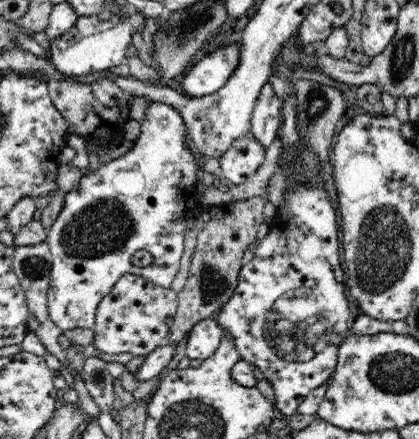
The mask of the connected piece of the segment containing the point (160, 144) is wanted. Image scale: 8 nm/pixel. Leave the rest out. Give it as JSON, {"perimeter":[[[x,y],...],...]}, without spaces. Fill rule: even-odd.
{"perimeter":[[[157,102],[150,103],[147,110],[147,117],[141,124],[141,136],[135,141],[135,146],[129,153],[126,153],[123,157],[114,159],[114,161],[110,161],[108,164],[100,164],[94,172],[82,176],[75,188],[64,193],[65,196],[62,209],[60,210],[60,213],[58,213],[58,217],[56,217],[56,221],[54,221],[53,225],[50,227],[50,230],[47,231],[46,240],[53,259],[50,277],[51,283],[46,295],[46,299],[48,300],[48,312],[50,312],[50,318],[54,320],[54,323],[64,331],[66,329],[72,329],[73,327],[89,327],[92,329],[94,325],[95,309],[100,303],[101,297],[105,293],[108,293],[116,281],[125,273],[138,274],[147,280],[156,283],[156,285],[164,286],[165,288],[171,287],[173,279],[178,273],[180,260],[184,253],[185,235],[188,230],[186,223],[189,214],[194,211],[194,199],[196,199],[197,195],[194,183],[194,178],[197,176],[196,162],[190,152],[190,148],[194,147],[194,149],[196,149],[196,146],[194,146],[194,142],[190,140],[190,135],[187,134],[187,129],[186,126],[184,126],[182,116],[180,116],[180,113],[176,112],[176,109],[171,106]],[[136,251],[148,251],[148,253],[154,257],[152,265],[145,268],[135,266],[132,262],[132,256]]]}

